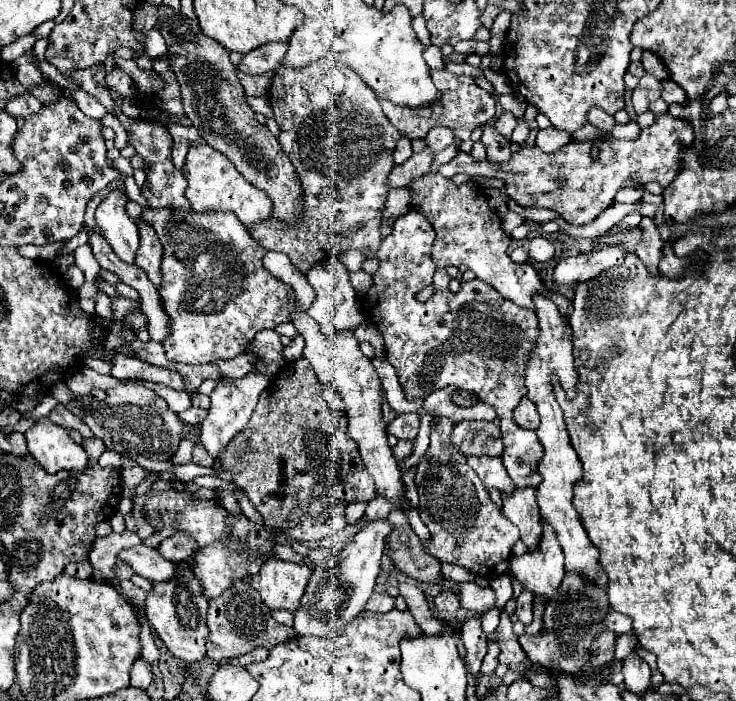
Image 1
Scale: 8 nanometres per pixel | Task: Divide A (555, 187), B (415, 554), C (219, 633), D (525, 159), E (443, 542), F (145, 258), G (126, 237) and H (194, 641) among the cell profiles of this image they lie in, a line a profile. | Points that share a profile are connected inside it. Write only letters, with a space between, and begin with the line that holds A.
A D
B
C
E
F
G
H

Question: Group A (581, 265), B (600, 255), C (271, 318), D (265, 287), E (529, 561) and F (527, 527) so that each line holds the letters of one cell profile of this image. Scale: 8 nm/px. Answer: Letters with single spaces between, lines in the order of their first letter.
A B
C D
E
F

